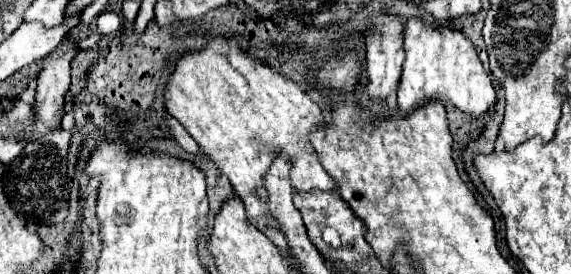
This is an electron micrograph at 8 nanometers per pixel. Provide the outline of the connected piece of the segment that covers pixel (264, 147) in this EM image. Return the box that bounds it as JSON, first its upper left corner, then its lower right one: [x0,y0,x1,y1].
[164,36,336,250]

